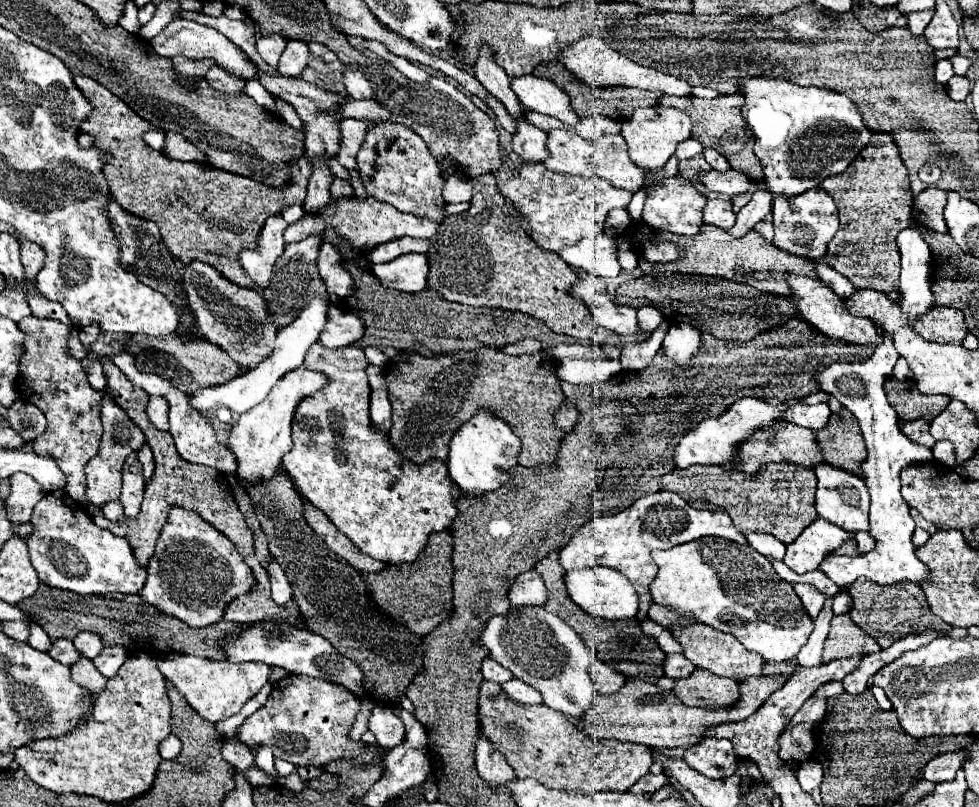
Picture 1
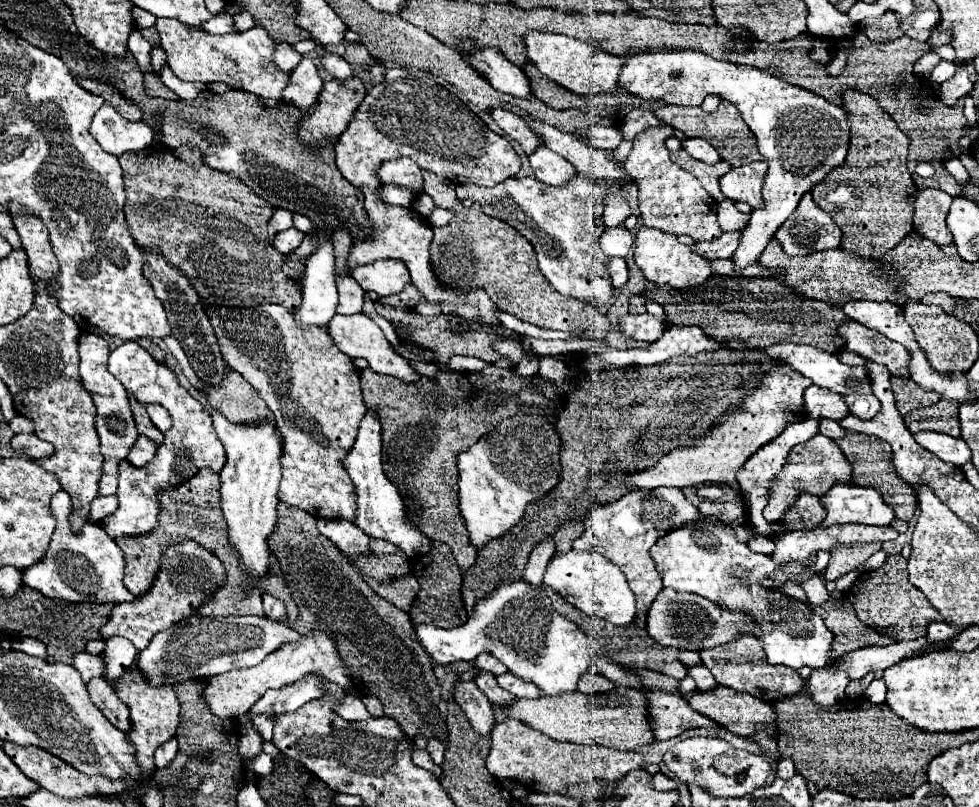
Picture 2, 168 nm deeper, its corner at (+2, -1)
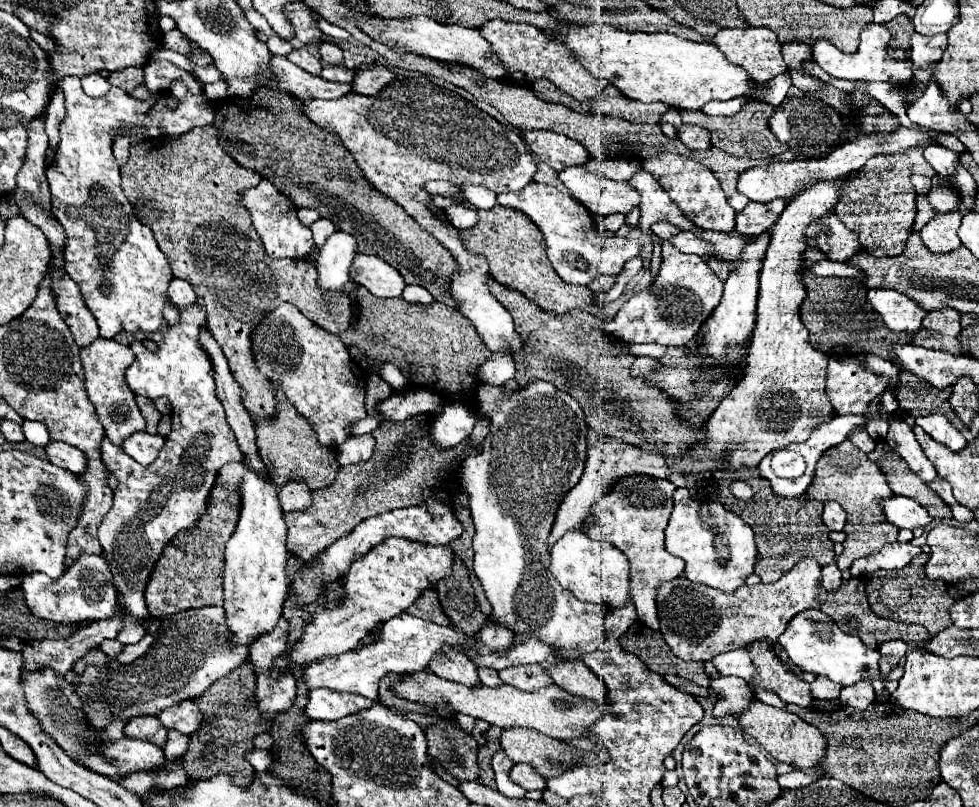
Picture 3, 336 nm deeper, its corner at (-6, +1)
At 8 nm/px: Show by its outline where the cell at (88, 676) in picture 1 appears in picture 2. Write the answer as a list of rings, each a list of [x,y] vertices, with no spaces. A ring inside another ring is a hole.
[[[103,677],[99,679],[91,679],[87,683],[87,691],[91,701],[105,713],[105,717],[121,731],[127,731],[129,725],[129,709],[127,705],[115,695],[113,687],[109,681],[105,681]]]

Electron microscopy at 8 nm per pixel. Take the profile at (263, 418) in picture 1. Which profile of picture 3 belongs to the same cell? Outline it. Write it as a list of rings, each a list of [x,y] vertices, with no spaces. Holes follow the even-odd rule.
[[[249,465],[241,481],[241,517],[235,533],[225,547],[225,571],[223,571],[223,589],[225,589],[225,619],[231,633],[233,645],[251,645],[261,635],[273,631],[281,613],[283,601],[289,591],[287,579],[287,549],[285,537],[287,527],[283,521],[283,511],[279,507],[277,485],[273,475],[263,479]]]

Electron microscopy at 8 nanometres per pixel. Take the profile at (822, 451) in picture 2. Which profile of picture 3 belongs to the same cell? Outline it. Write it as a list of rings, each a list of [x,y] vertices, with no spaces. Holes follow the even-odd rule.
[[[843,441],[841,445],[831,447],[819,459],[817,475],[807,487],[807,499],[821,503],[837,501],[847,513],[847,523],[843,529],[847,539],[843,541],[843,553],[837,557],[837,565],[841,571],[847,571],[855,559],[873,555],[885,545],[897,541],[899,529],[887,523],[883,519],[883,511],[879,511],[879,499],[889,499],[891,495],[893,491],[889,489],[883,471],[851,441]]]

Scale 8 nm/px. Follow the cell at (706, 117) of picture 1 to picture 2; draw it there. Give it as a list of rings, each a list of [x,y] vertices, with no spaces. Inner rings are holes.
[[[721,101],[719,109],[715,113],[705,113],[701,107],[659,105],[653,109],[653,115],[659,117],[663,123],[675,125],[675,129],[683,131],[687,137],[707,139],[717,149],[721,159],[725,159],[733,167],[741,167],[741,165],[753,163],[753,161],[763,161],[763,157],[759,155],[757,145],[755,145],[755,135],[751,133],[751,129],[747,129],[741,113],[735,109],[735,105],[731,105],[731,101]]]

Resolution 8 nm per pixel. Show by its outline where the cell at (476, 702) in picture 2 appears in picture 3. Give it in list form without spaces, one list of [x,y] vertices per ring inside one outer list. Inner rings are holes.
[[[447,647],[447,651],[435,655],[435,659],[431,659],[429,663],[429,669],[443,679],[457,681],[469,687],[479,683],[475,663],[463,651],[455,651],[455,647]]]

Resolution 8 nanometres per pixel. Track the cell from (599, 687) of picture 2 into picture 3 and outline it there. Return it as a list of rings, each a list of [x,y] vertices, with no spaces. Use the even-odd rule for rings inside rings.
[[[571,661],[571,663],[549,663],[545,665],[545,671],[549,671],[553,683],[561,687],[563,691],[589,699],[595,703],[605,703],[607,699],[607,687],[605,683],[591,671],[583,661]]]

